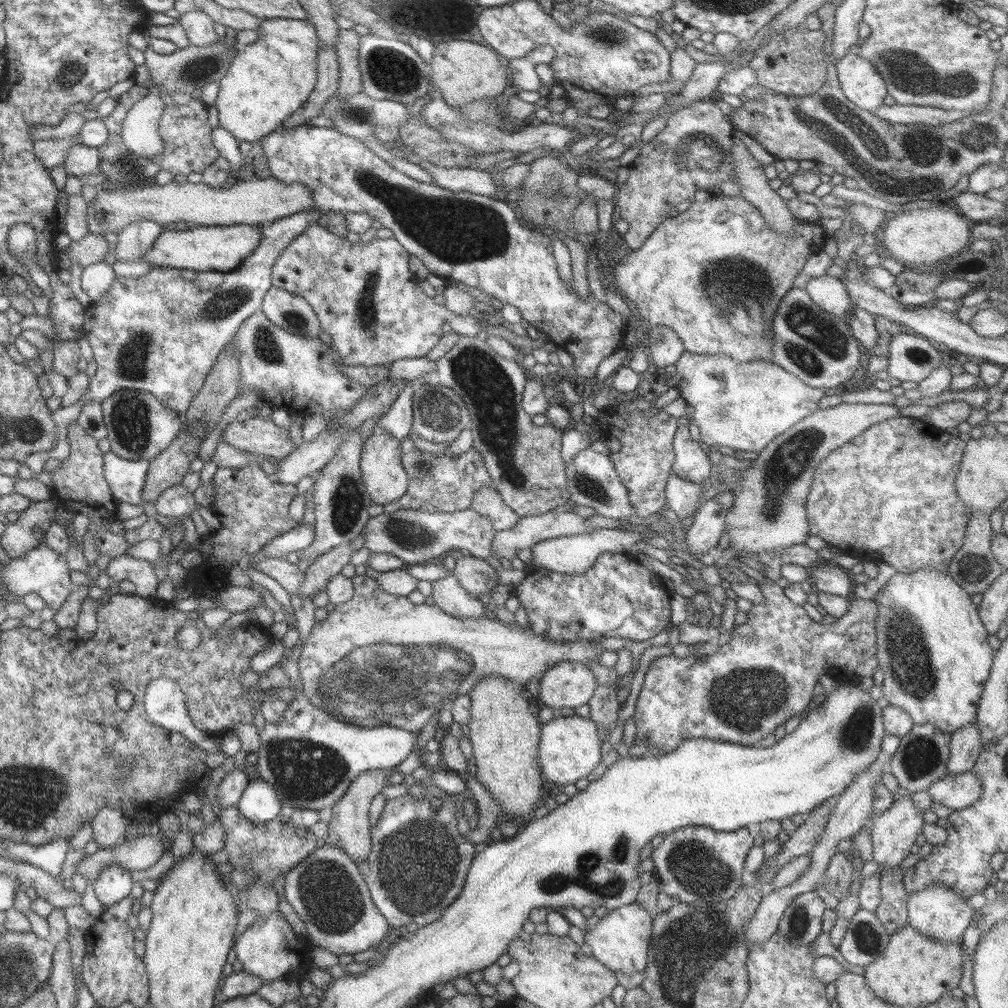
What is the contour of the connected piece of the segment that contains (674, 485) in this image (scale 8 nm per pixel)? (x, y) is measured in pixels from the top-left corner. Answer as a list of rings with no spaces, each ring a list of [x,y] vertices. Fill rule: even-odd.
[[[670,474],[664,487],[664,500],[668,515],[675,515],[679,519],[692,516],[700,504],[703,492],[701,485],[677,479],[677,476]]]

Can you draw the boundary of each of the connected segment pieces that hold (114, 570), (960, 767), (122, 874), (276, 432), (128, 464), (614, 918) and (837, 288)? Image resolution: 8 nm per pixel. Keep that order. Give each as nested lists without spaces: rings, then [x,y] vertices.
[[[121,554],[110,560],[106,565],[106,572],[110,584],[116,586],[121,580],[127,580],[134,584],[135,596],[143,596],[144,599],[154,596],[157,577],[154,566],[149,562]]]
[[[975,722],[959,728],[950,734],[949,757],[945,761],[946,775],[959,775],[972,770],[983,742]]]
[[[119,865],[103,867],[92,884],[97,900],[105,907],[120,904],[120,900],[128,896],[133,884],[129,873]]]
[[[251,417],[245,421],[232,420],[221,432],[221,442],[251,455],[282,459],[293,450],[288,431],[275,426],[270,419]]]
[[[113,452],[102,456],[102,476],[117,504],[140,505],[149,460],[125,460]]]
[[[637,903],[611,909],[591,928],[585,930],[583,940],[589,946],[591,958],[600,962],[614,975],[617,987],[627,991],[641,985],[647,965],[646,954],[651,937],[652,915]]]
[[[827,274],[815,276],[805,282],[803,289],[819,309],[839,319],[844,319],[852,307],[847,289],[837,277]]]

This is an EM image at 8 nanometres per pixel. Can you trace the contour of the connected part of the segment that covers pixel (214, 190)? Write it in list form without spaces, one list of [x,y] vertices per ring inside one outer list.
[[[269,176],[250,181],[237,181],[223,187],[211,187],[187,181],[183,183],[171,181],[161,186],[151,182],[139,188],[121,187],[111,190],[97,187],[93,201],[86,204],[85,218],[88,232],[102,235],[106,232],[117,234],[125,225],[139,219],[152,220],[160,225],[185,222],[188,226],[233,224],[264,226],[307,210],[314,210],[313,193],[305,185],[283,184]]]

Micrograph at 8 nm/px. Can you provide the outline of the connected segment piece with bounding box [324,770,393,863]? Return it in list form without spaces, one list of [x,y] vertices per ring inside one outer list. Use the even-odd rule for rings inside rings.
[[[392,770],[361,772],[345,789],[345,793],[330,807],[331,816],[327,822],[327,845],[337,847],[343,851],[354,863],[367,859],[371,849],[371,838],[369,829],[371,824],[368,820],[368,808],[372,798],[382,792],[387,783],[387,778]]]

